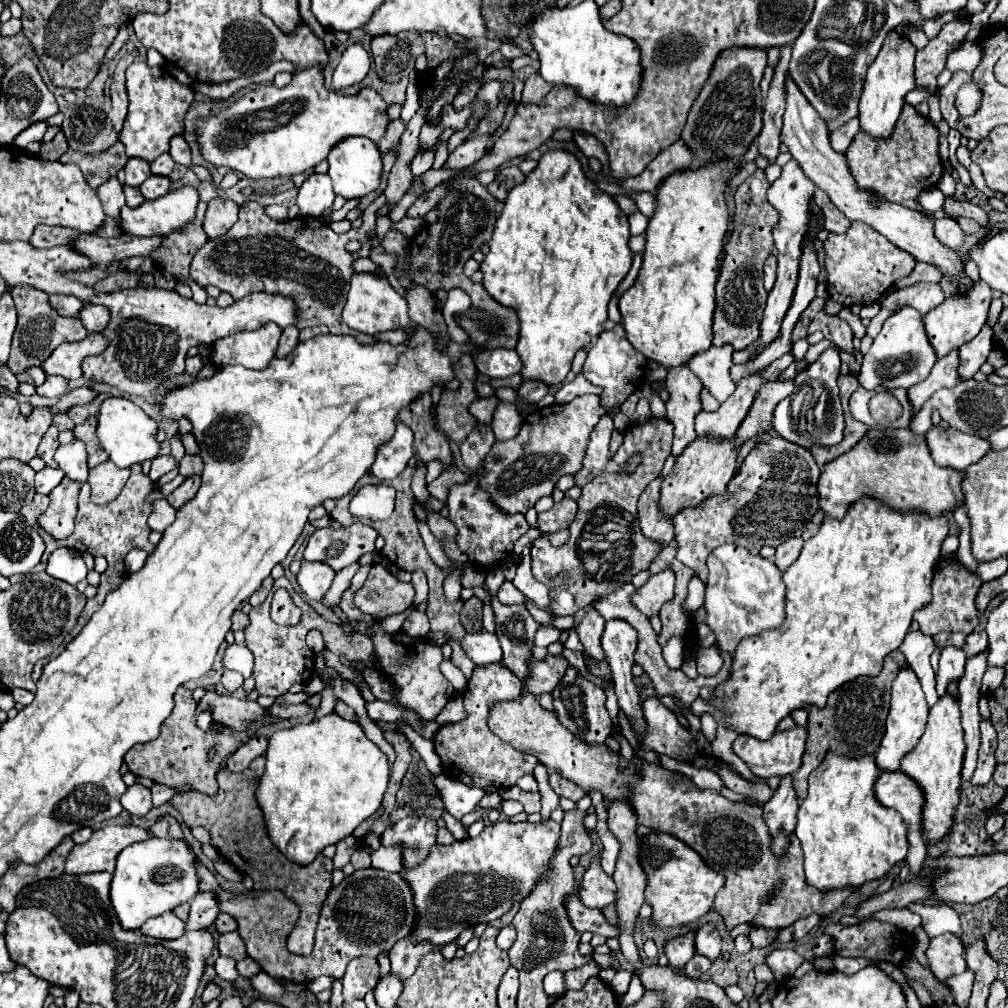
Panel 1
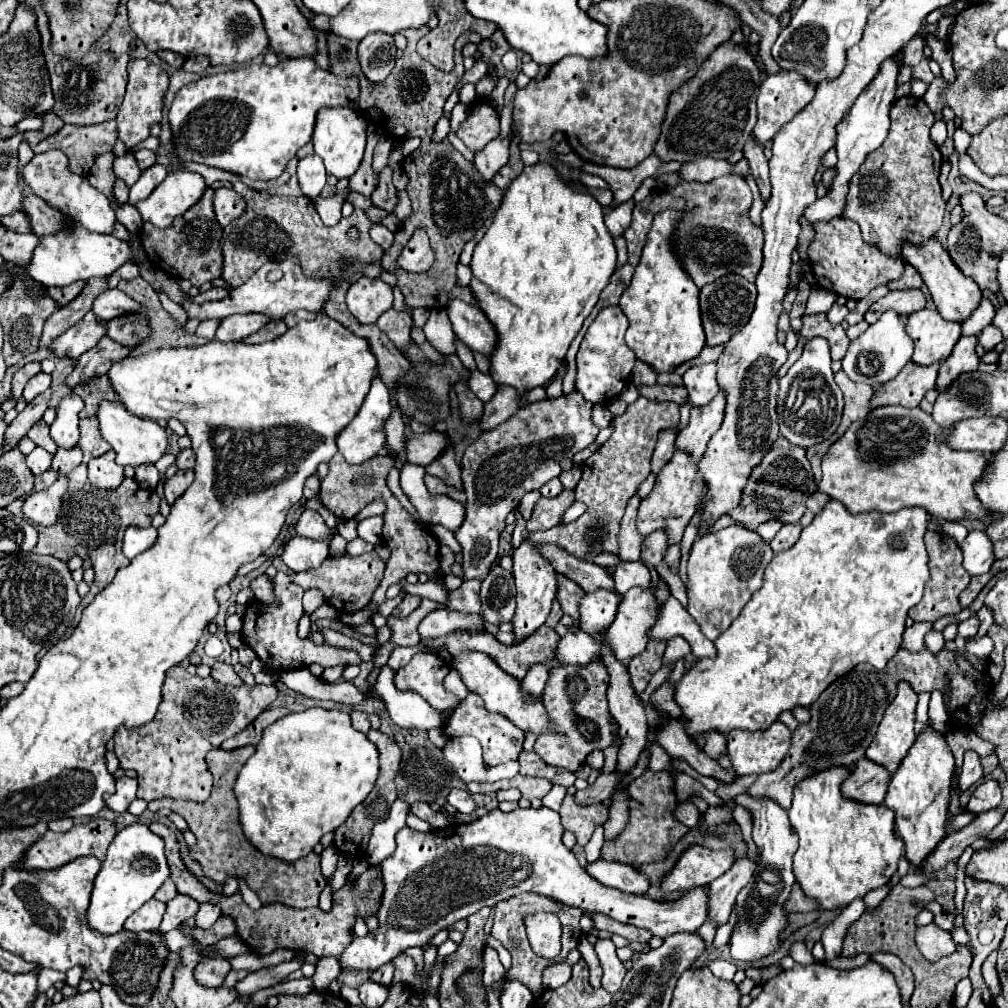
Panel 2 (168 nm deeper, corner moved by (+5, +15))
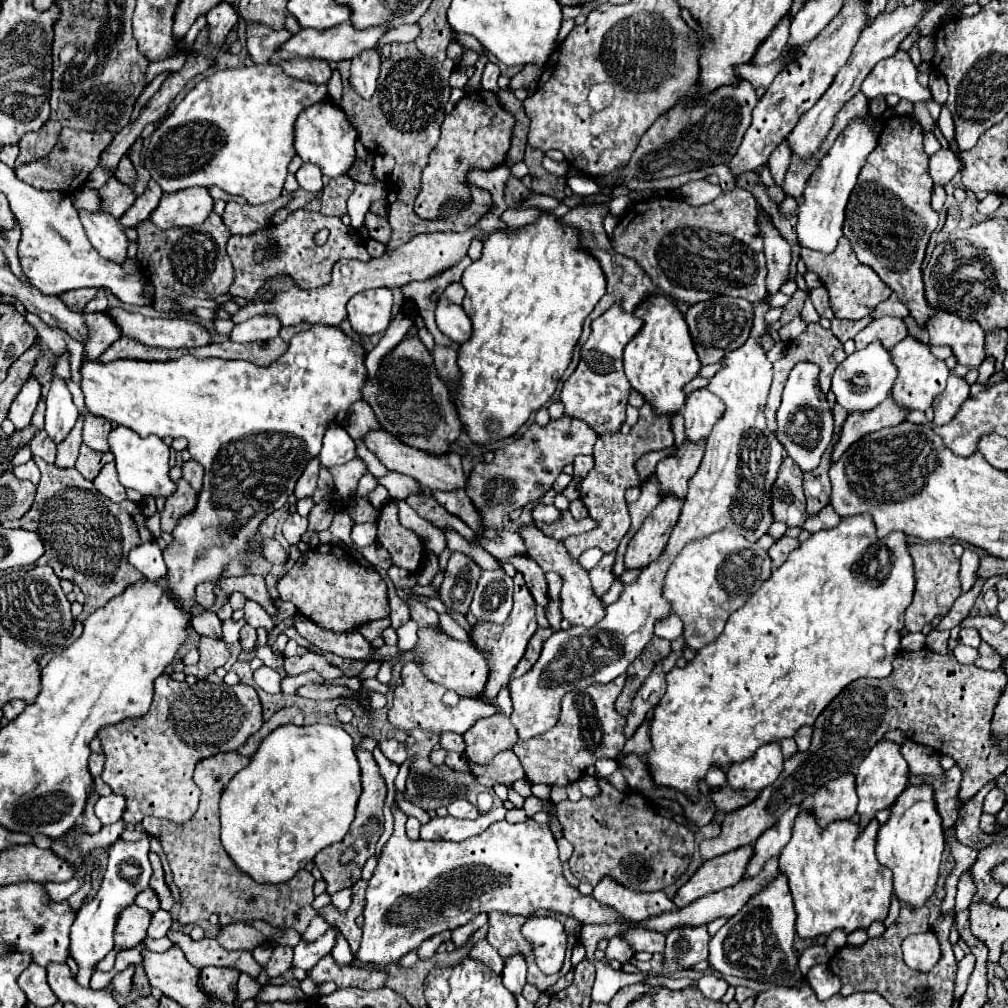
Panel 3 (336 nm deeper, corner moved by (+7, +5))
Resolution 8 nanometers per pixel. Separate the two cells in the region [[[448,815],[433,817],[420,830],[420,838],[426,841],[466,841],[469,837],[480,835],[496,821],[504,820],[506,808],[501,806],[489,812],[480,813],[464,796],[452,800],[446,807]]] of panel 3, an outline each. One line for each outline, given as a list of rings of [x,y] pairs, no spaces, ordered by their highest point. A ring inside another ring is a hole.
[[[460,796],[452,800],[452,803],[446,807],[448,815],[456,819],[473,820],[480,816],[480,811],[477,806],[473,805],[464,796]]]
[[[501,806],[489,812],[483,812],[477,819],[456,819],[451,815],[433,817],[429,823],[424,824],[420,830],[420,838],[426,841],[466,841],[469,837],[480,835],[487,827],[506,817],[506,808]]]

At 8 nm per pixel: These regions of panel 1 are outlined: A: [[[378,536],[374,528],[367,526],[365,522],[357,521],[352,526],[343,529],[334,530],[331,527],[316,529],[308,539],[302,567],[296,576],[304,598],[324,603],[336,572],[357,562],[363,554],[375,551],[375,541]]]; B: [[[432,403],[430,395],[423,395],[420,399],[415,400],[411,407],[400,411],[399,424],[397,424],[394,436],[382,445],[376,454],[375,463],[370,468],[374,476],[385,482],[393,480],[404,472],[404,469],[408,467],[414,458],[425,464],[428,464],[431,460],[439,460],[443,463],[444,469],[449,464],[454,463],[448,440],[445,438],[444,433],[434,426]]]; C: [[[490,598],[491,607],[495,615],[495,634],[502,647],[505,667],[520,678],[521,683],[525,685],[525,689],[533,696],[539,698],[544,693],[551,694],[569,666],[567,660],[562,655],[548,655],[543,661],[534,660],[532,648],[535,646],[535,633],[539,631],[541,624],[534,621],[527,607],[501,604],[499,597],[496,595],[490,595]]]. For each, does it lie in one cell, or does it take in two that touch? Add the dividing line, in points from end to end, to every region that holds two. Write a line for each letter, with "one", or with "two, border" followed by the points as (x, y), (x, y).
A: two, border (303, 560), (323, 561), (335, 572)
B: two, border (399, 423), (402, 422), (413, 434), (413, 447), (416, 457)
C: two, border (534, 660), (530, 664), (530, 673), (524, 684)

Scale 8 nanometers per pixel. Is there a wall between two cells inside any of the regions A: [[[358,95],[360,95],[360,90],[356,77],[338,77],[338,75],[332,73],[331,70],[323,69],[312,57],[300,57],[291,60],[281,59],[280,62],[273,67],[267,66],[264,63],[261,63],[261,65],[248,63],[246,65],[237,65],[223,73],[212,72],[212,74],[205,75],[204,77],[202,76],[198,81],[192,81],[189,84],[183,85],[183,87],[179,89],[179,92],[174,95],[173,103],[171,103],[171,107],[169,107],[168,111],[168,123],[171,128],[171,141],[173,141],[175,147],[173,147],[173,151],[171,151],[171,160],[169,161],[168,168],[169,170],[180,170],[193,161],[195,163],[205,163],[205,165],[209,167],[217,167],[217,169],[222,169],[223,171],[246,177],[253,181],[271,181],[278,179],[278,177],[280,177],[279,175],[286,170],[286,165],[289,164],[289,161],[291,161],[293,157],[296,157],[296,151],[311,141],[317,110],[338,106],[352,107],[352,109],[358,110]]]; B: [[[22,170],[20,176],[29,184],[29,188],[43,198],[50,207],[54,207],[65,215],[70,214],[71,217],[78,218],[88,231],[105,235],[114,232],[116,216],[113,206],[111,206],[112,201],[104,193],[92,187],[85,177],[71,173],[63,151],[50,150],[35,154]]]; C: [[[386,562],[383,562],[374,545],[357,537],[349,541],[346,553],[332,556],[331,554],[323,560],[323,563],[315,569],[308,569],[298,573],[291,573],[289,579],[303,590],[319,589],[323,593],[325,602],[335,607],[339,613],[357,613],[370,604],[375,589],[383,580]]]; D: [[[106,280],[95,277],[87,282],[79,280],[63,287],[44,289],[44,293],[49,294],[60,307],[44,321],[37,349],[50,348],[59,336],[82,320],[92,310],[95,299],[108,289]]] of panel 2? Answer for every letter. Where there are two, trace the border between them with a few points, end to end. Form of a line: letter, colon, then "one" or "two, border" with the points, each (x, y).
A: one
B: one
C: two, border (374, 550), (355, 555), (346, 552)
D: two, border (86, 282), (81, 292), (67, 304), (60, 306)

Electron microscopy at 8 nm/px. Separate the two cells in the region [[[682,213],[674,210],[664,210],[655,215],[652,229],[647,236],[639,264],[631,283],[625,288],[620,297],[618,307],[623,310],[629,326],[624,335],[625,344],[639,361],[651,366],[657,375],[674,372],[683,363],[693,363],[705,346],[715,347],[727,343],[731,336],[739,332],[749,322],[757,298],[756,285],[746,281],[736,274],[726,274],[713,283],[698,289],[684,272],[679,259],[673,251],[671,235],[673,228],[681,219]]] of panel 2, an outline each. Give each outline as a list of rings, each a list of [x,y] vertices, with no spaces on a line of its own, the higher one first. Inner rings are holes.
[[[674,210],[655,215],[635,274],[618,303],[629,321],[624,335],[627,348],[639,361],[651,366],[657,375],[674,372],[685,362],[693,363],[706,346],[699,305],[700,289],[682,269],[671,241],[673,228],[681,216],[680,211]]]
[[[726,274],[700,289],[699,305],[706,346],[715,347],[727,343],[749,322],[757,298],[756,285],[736,274]]]

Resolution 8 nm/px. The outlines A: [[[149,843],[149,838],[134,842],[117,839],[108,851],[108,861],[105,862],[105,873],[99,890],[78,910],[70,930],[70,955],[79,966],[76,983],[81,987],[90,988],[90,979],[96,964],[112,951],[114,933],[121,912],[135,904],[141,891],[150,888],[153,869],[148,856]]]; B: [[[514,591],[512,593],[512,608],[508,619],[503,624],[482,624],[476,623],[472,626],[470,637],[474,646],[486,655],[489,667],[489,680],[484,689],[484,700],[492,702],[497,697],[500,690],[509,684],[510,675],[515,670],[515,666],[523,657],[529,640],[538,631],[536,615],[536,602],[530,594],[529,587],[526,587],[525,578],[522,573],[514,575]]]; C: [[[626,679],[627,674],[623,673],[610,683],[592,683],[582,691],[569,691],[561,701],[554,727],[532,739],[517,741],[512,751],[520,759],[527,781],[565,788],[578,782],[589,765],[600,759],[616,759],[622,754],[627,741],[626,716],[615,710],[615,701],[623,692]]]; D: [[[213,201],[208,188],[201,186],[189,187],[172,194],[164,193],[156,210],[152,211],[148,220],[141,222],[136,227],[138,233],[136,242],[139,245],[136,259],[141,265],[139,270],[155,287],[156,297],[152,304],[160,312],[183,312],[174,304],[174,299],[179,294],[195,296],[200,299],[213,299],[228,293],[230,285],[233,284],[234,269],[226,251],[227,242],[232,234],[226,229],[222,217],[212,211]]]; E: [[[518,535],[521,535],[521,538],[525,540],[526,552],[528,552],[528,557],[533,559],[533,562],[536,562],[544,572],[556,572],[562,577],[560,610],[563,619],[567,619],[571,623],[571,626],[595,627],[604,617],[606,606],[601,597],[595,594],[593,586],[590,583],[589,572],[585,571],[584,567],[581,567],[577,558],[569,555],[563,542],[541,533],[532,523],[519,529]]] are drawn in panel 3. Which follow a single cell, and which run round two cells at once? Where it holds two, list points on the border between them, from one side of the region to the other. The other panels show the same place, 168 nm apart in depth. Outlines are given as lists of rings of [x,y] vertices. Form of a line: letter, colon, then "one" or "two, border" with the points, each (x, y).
A: one
B: one
C: one
D: two, border (212, 211), (203, 222), (192, 226), (175, 226), (160, 229), (150, 220), (147, 220)
E: one

